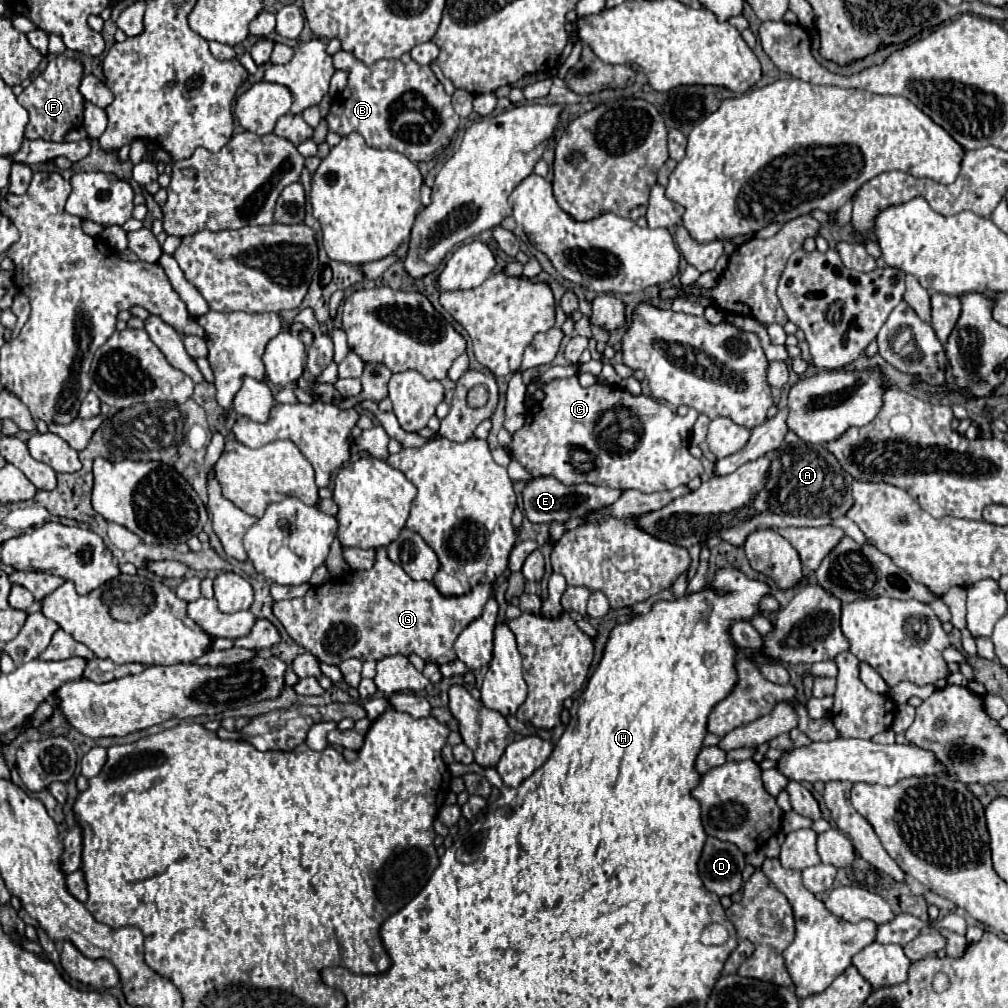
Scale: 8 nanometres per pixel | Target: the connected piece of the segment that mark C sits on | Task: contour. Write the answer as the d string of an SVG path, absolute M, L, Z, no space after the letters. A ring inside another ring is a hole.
M576 376L552 380L544 384L542 390L544 398L528 408L526 424L512 434L512 442L508 444L512 458L516 458L534 478L554 476L558 482L566 486L586 482L594 486L608 486L620 490L634 488L640 492L658 492L658 490L672 490L680 484L688 484L696 476L702 476L704 472L702 462L689 452L690 430L700 416L694 408L690 408L686 416L678 416L666 404L646 394L634 396L618 386L608 386L608 384L594 384L590 388L582 388ZM614 408L616 408L616 418L600 418L604 412ZM630 438L634 438L636 442L630 444ZM574 448L588 452L586 464L582 464L584 460L580 458L570 458L570 452Z

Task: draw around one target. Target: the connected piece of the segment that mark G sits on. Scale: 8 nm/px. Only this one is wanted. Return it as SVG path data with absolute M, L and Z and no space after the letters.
M378 548L372 570L312 586L302 598L274 602L272 612L294 642L326 664L340 664L346 658L382 660L390 654L418 654L426 662L446 664L456 660L454 642L482 614L490 590L490 584L476 586L460 598L444 598L432 582L412 580L388 558L386 548Z

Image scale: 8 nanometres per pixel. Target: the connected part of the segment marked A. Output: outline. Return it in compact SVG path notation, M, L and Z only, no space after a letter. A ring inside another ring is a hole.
M798 440L796 444L782 444L780 450L748 462L728 476L714 476L702 482L698 490L672 500L656 512L636 516L636 524L646 534L682 548L690 548L710 536L720 536L742 548L756 528L826 526L832 518L844 516L848 506L852 506L850 484L852 476L840 468L822 444Z

